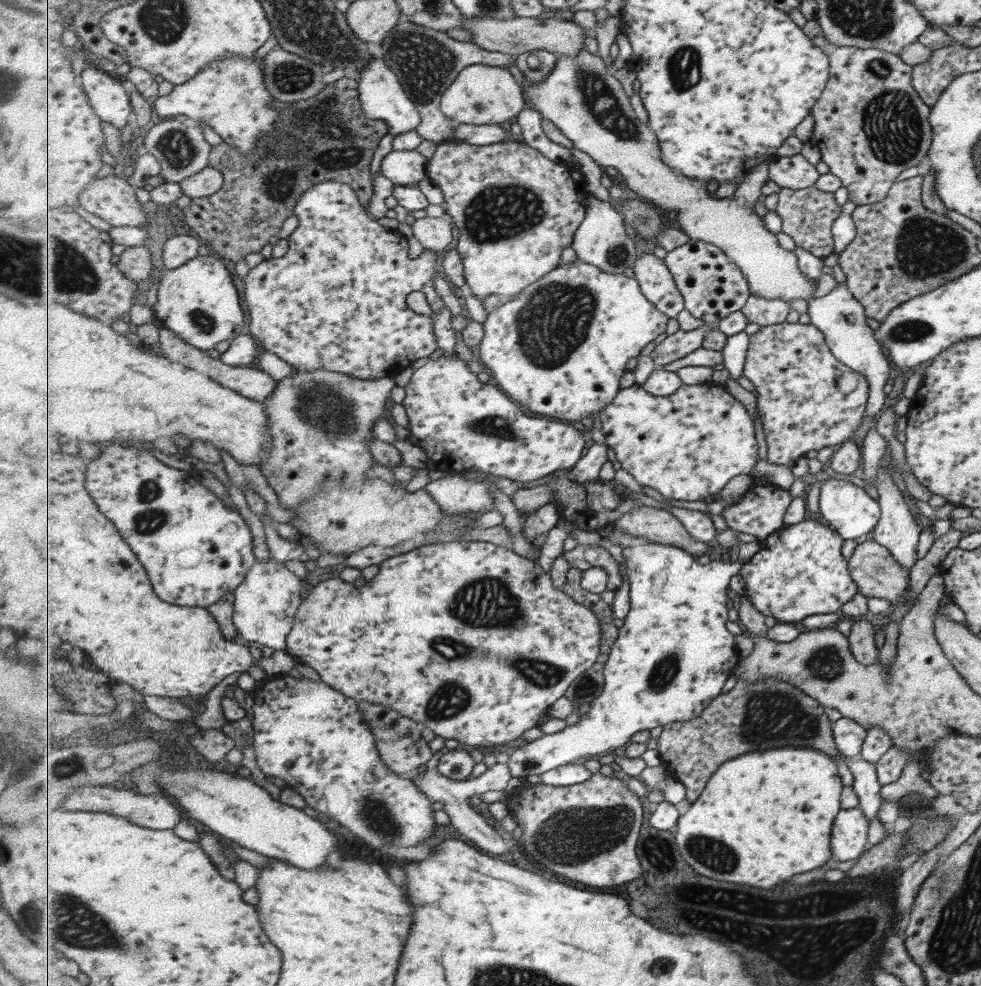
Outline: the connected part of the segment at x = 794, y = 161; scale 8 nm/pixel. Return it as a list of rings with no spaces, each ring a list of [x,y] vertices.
[[[805,156],[775,157],[770,161],[769,179],[781,189],[803,190],[814,186],[818,179],[817,170]]]

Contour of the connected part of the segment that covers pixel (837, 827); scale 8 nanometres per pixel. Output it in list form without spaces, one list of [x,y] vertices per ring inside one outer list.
[[[858,806],[839,811],[831,830],[833,861],[847,862],[860,856],[868,843],[868,823]]]

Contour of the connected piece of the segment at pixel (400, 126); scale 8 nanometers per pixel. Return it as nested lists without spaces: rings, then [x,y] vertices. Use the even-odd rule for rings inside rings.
[[[383,58],[369,61],[360,72],[358,83],[360,84],[360,101],[364,111],[369,118],[385,122],[390,134],[397,136],[420,126],[423,116],[421,116],[420,109],[417,108],[416,101],[408,95],[408,91],[397,73],[389,68]]]

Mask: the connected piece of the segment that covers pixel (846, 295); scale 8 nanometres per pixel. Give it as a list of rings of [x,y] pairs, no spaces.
[[[846,281],[837,283],[829,293],[818,299],[809,299],[806,303],[806,313],[809,316],[810,324],[824,332],[825,340],[832,349],[833,356],[836,356],[837,361],[846,368],[860,373],[868,382],[868,409],[865,414],[871,416],[884,410],[889,404],[883,393],[883,386],[890,382],[890,363],[883,357],[879,342],[876,341],[871,328],[867,327],[865,323],[864,308],[849,292]]]

